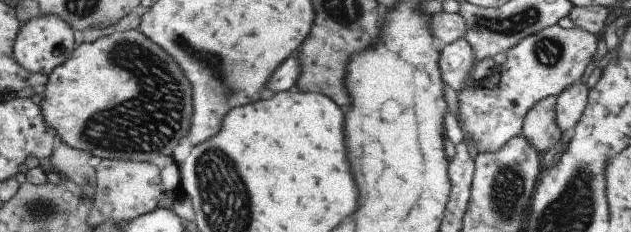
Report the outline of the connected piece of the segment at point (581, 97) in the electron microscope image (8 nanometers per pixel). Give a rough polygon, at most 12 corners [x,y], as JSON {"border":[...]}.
{"border":[[579,80],[555,99],[561,135],[582,118],[587,89]]}

